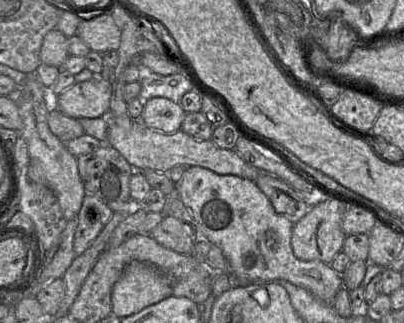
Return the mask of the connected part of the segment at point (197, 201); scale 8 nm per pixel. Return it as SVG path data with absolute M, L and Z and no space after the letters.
M189 166L175 185L198 228L222 250L236 278L252 283L284 279L333 305L337 292L343 287L342 275L330 264L320 260L304 261L294 255L291 246L294 224L275 211L255 181Z

